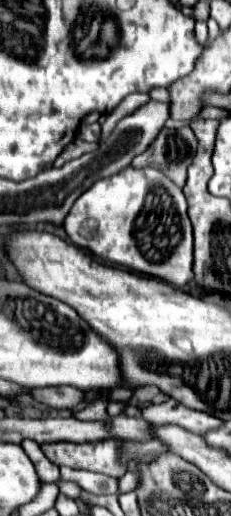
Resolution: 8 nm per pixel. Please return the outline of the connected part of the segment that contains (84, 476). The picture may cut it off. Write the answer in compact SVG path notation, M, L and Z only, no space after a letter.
M61 466L61 478L79 484L83 490L91 494L119 494L119 480L105 474Z

